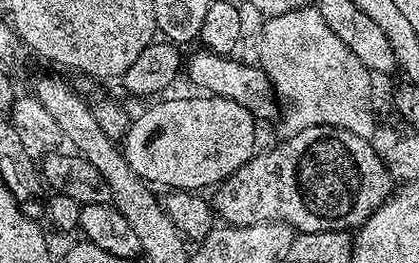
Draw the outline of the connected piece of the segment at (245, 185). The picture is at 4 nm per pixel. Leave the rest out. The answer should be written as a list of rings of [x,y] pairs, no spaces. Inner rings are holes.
[[[313,125],[309,129],[301,129],[286,136],[287,140],[284,143],[276,145],[272,151],[264,153],[256,153],[253,158],[241,165],[241,169],[237,169],[224,179],[222,183],[214,188],[213,194],[210,196],[209,202],[218,218],[224,224],[232,227],[244,227],[245,225],[261,225],[262,223],[284,223],[290,227],[294,227],[296,232],[302,233],[308,231],[309,233],[321,233],[322,231],[351,231],[358,229],[366,219],[372,215],[382,203],[387,202],[393,195],[391,189],[391,181],[393,181],[393,174],[390,167],[387,166],[384,156],[375,152],[374,142],[371,139],[363,139],[357,133],[349,133],[349,129],[341,129],[340,127],[330,127],[329,125]]]

